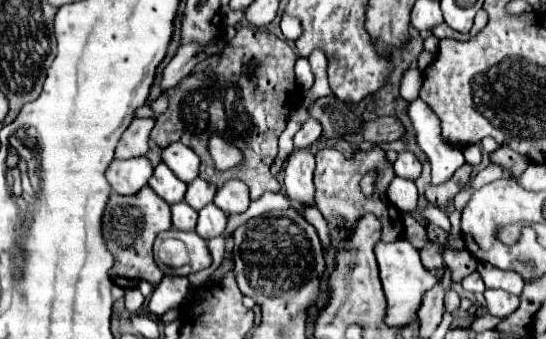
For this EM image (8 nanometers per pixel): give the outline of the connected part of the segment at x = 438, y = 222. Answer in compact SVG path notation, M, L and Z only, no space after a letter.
M426 205L422 209L422 217L428 221L428 225L436 225L436 227L442 227L444 231L450 231L450 221L448 221L448 215L444 209L440 209L436 205Z

